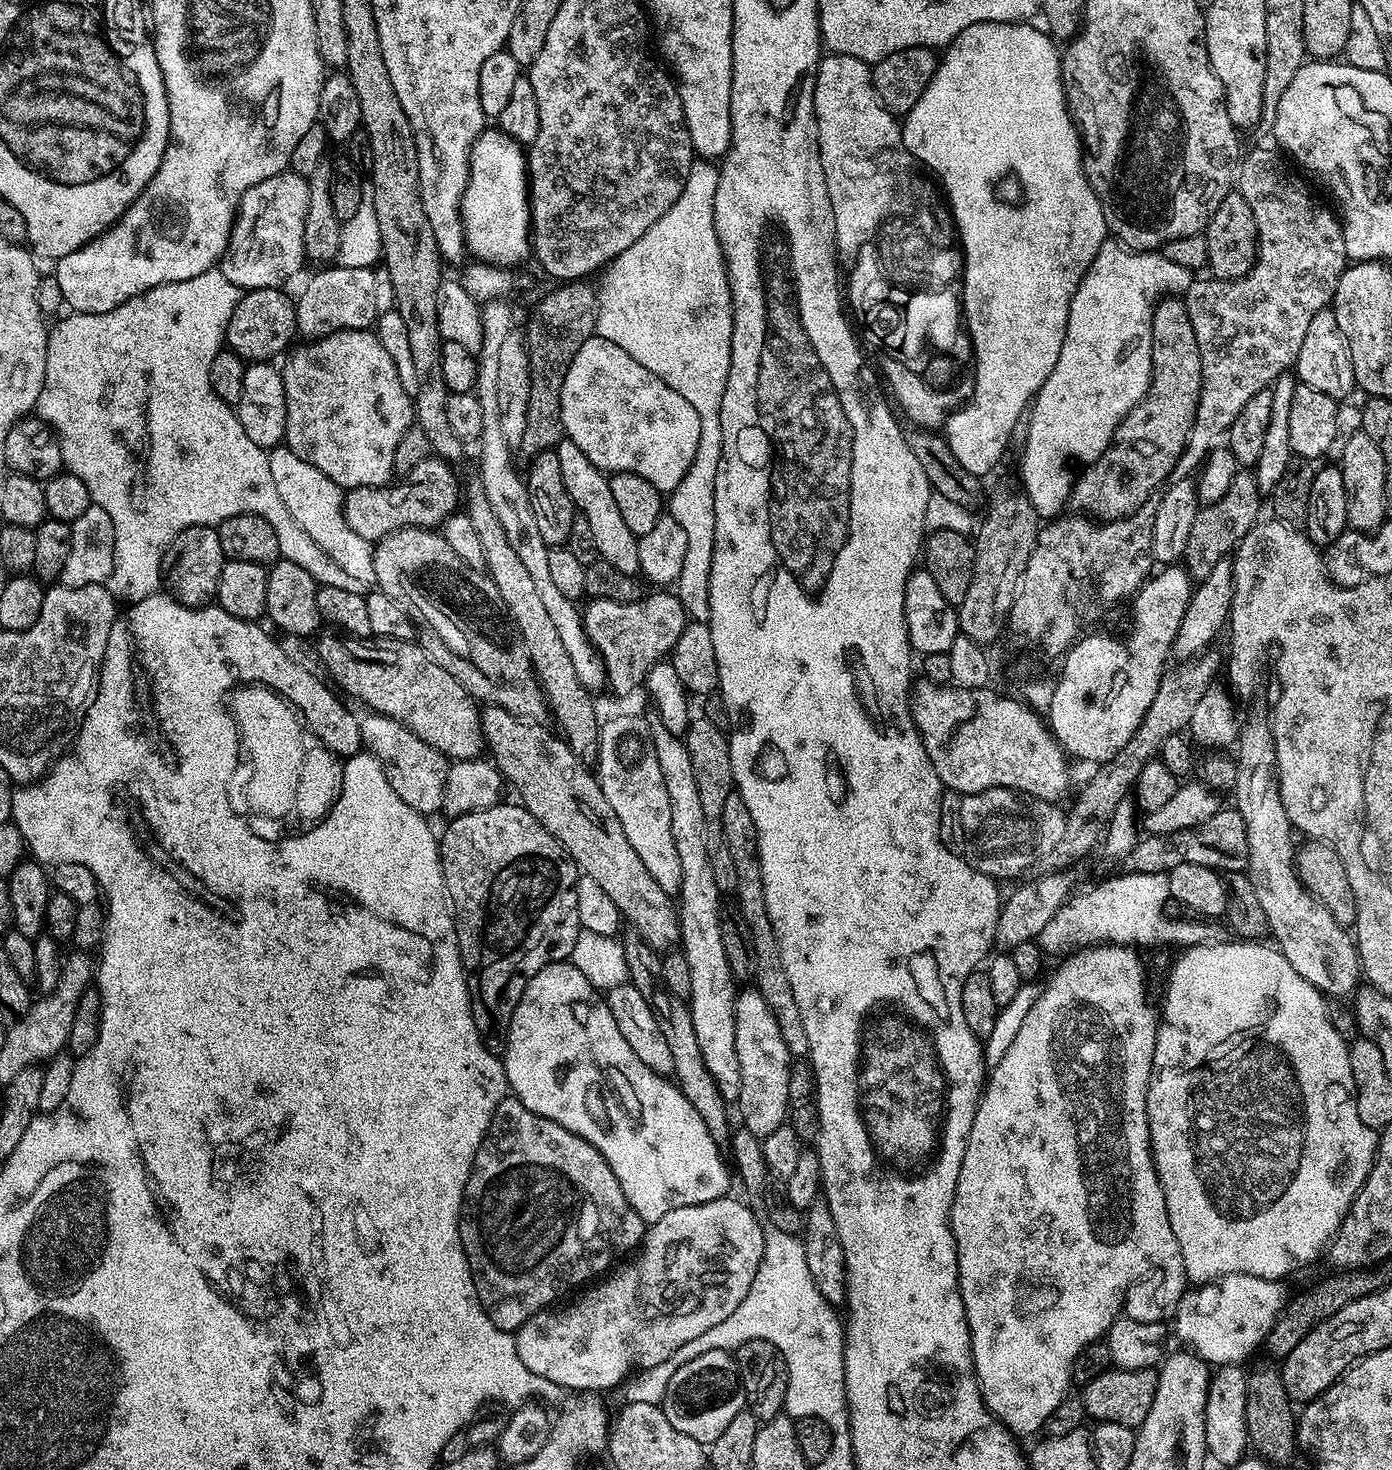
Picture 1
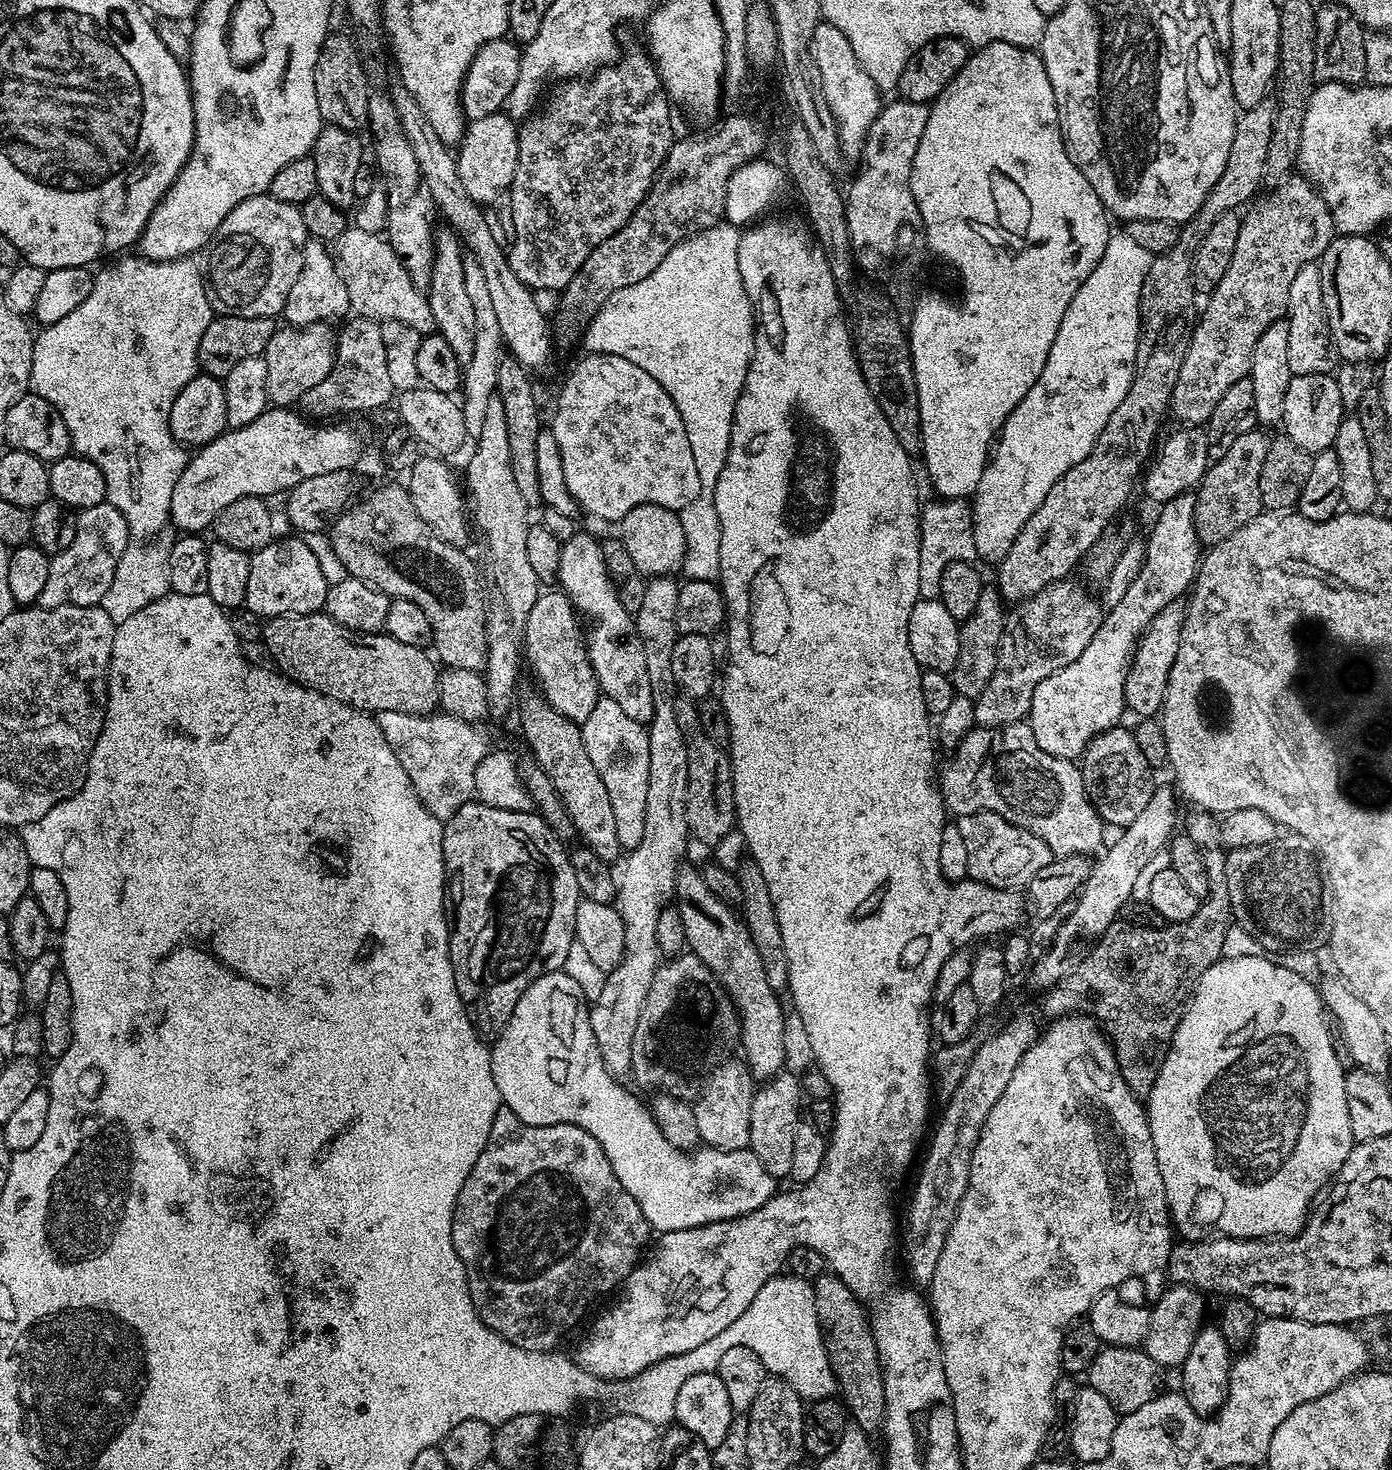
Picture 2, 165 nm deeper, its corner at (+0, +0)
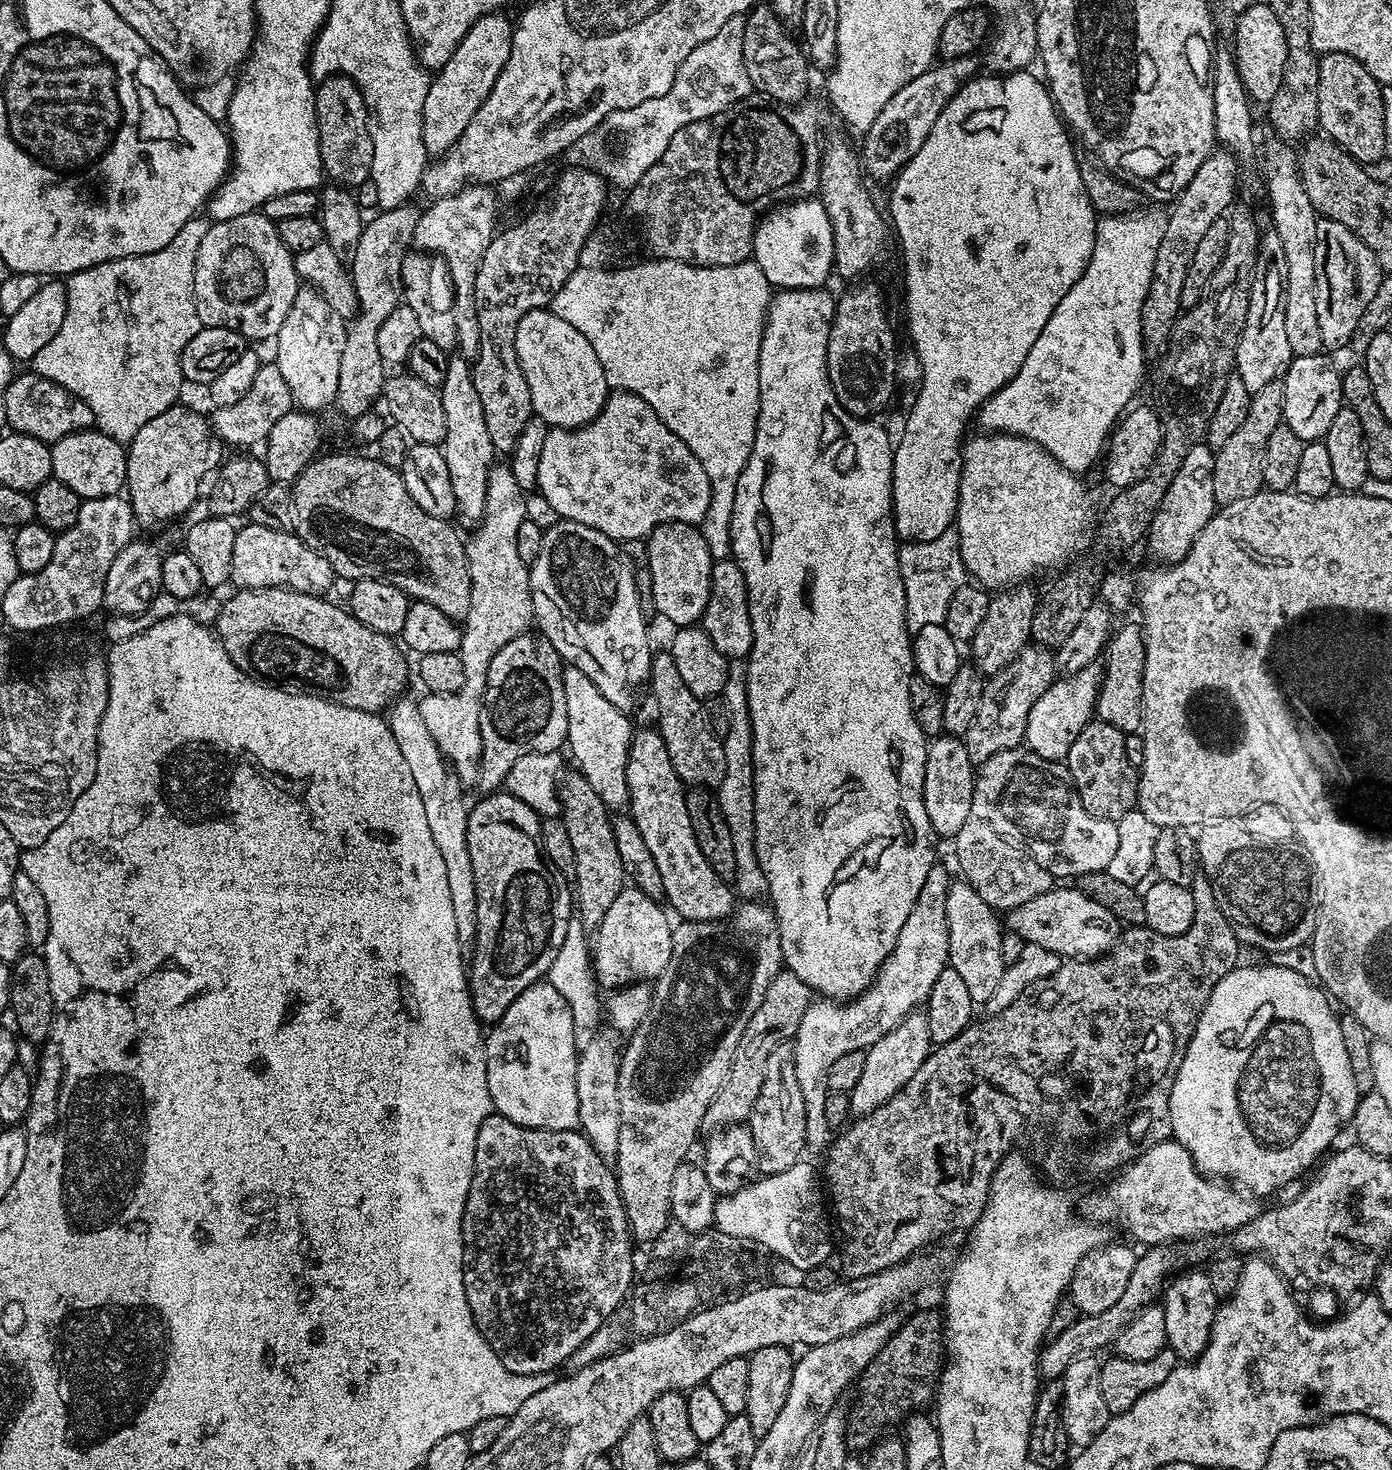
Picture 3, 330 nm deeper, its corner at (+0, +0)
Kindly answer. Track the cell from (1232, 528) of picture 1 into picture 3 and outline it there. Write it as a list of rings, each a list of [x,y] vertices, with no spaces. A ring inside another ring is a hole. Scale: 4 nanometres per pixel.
[[[1283,379],[1270,382],[1267,386],[1262,386],[1252,394],[1250,410],[1246,413],[1246,418],[1242,426],[1216,452],[1214,462],[1214,498],[1217,505],[1223,506],[1242,502],[1250,498],[1254,493],[1264,488],[1264,475],[1262,466],[1266,458],[1266,442],[1270,439],[1273,430],[1278,430],[1278,426],[1284,419],[1284,407],[1286,406],[1286,386]]]

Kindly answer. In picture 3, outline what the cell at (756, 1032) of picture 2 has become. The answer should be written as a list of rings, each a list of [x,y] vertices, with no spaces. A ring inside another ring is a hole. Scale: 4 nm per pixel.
[[[655,727],[633,731],[626,782],[630,815],[658,866],[658,874],[662,874],[667,907],[676,911],[680,920],[729,919],[734,911],[733,889],[729,881],[710,870],[710,862],[698,850],[698,838],[694,838],[694,826],[690,826],[690,814],[686,814],[686,785],[678,778],[670,754],[666,754],[666,742]]]

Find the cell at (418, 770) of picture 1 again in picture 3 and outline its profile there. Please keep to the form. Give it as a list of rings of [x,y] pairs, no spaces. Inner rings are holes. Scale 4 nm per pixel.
[[[493,463],[488,471],[488,485],[486,486],[486,506],[484,517],[475,525],[472,537],[467,537],[466,551],[468,554],[468,573],[472,579],[470,586],[470,606],[462,621],[462,642],[460,643],[460,657],[464,667],[464,681],[456,692],[425,695],[425,700],[419,701],[422,722],[426,722],[426,730],[430,730],[430,738],[444,755],[461,785],[476,784],[476,775],[480,769],[482,758],[482,734],[480,733],[480,715],[484,705],[484,691],[486,690],[486,674],[490,670],[490,662],[506,642],[525,635],[533,623],[532,595],[528,581],[529,565],[518,558],[518,526],[522,526],[526,514],[526,493],[514,482],[514,474],[507,463]]]

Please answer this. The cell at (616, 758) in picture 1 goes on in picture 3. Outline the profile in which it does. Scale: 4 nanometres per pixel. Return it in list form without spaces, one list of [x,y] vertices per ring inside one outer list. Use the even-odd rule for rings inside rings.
[[[565,667],[564,689],[566,690],[566,718],[568,719],[566,748],[567,751],[572,751],[572,760],[576,763],[573,764],[575,771],[584,775],[586,782],[590,782],[594,794],[598,794],[598,798],[602,798],[602,802],[608,809],[627,809],[629,802],[626,766],[628,765],[628,747],[634,731],[634,725],[628,721],[630,719],[629,713],[614,706],[614,702],[609,702],[602,694],[602,690],[598,690],[598,686],[594,686],[594,682],[590,682],[590,678],[586,678],[586,674],[582,674],[582,670],[577,668]]]

